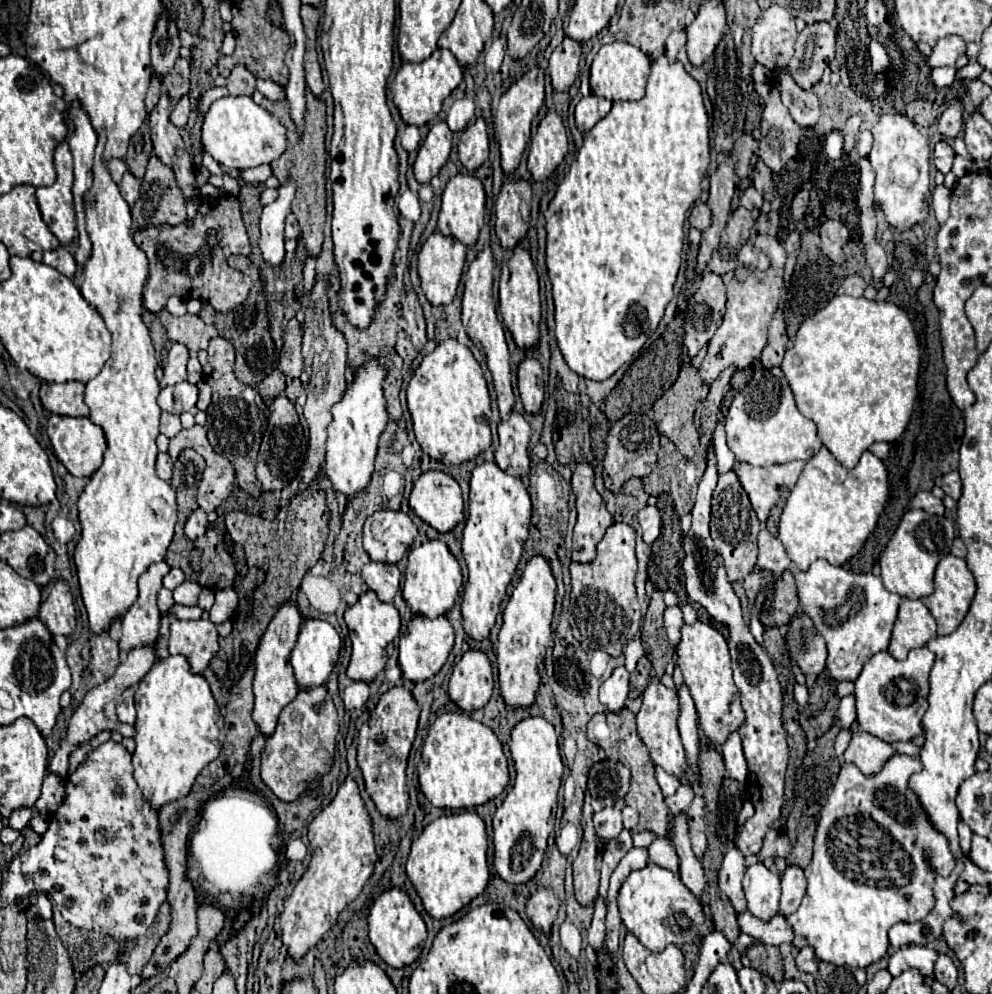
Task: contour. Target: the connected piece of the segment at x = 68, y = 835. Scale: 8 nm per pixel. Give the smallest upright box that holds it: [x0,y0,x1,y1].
[14,741,168,939]

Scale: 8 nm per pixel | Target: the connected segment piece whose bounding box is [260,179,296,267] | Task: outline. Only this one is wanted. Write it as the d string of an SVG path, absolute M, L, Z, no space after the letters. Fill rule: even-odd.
M288 179L280 183L278 197L262 209L260 217L260 249L270 265L280 265L284 259L284 219L290 213L290 205L296 195L296 183Z

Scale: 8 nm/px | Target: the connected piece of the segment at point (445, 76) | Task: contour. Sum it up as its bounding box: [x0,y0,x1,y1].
[392,49,462,127]

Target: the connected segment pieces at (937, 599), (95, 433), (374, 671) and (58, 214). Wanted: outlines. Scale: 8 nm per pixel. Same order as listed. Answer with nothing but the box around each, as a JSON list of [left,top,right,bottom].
[[920,555,976,635],[46,415,106,477],[344,591,400,683],[36,141,78,245]]

